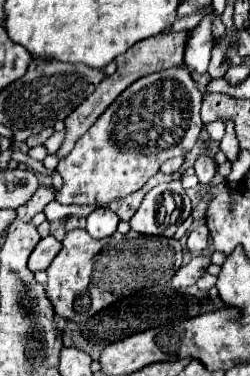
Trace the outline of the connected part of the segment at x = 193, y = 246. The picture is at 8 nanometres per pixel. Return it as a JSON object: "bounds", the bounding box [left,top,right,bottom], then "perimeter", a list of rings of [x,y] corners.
{"bounds":[188,225,210,255],"perimeter":[[[198,225],[196,229],[192,229],[190,235],[188,235],[188,249],[190,249],[190,253],[194,253],[194,255],[202,253],[208,247],[208,239],[210,239],[210,233],[208,233],[206,225]]]}

